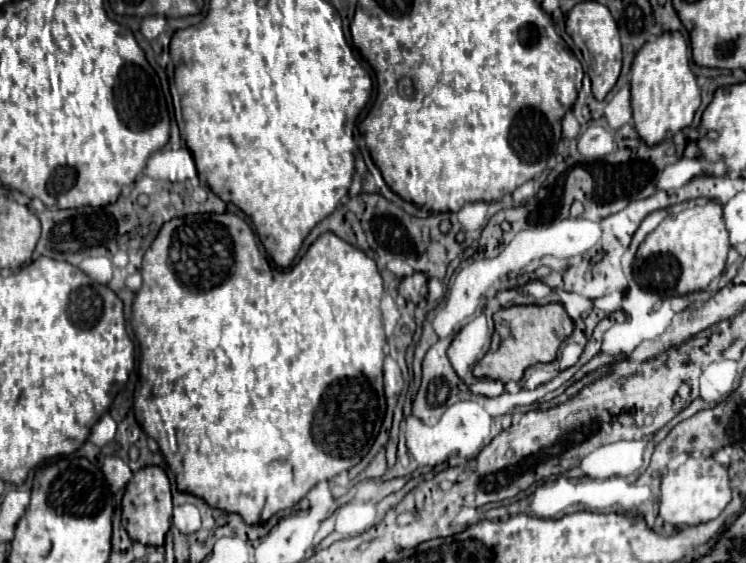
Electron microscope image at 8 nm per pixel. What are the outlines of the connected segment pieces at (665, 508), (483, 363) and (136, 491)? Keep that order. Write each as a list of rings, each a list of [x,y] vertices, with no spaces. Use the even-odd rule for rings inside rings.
[[[688,456],[688,460],[674,472],[662,478],[660,486],[660,516],[674,526],[694,526],[706,520],[714,520],[730,502],[730,476],[714,468],[700,468],[700,460]]]
[[[562,304],[510,306],[494,312],[492,320],[494,320],[494,348],[490,348],[486,356],[474,366],[474,376],[500,380],[504,384],[508,380],[518,382],[528,366],[534,366],[538,362],[552,362],[564,338],[570,336],[574,330],[574,322],[570,320]]]
[[[144,466],[134,472],[122,498],[122,526],[132,540],[144,546],[162,546],[172,520],[172,496],[166,472],[160,466]]]

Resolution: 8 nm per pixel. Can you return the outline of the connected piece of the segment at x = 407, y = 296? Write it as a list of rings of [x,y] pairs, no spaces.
[[[414,272],[412,276],[406,276],[406,278],[400,282],[398,294],[404,296],[404,300],[410,300],[410,302],[418,304],[418,302],[424,300],[426,294],[428,294],[428,278],[426,278],[422,272]]]

